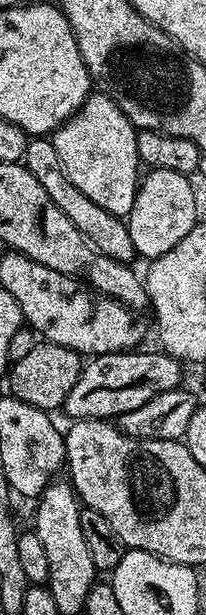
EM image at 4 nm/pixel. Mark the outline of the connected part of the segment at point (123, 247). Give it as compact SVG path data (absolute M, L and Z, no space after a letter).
M29 139L22 163L27 172L34 174L34 178L38 178L38 182L42 182L42 190L46 190L46 194L50 194L54 206L58 206L58 210L62 210L62 214L66 214L66 218L70 218L70 222L74 222L76 229L88 239L88 243L96 251L121 262L131 261L130 258L137 255L128 233L127 223L121 217L112 216L94 202L90 202L90 198L86 198L86 194L82 194L82 190L78 190L78 186L74 186L74 182L70 182L68 175L60 169L58 154L54 150L51 139Z

